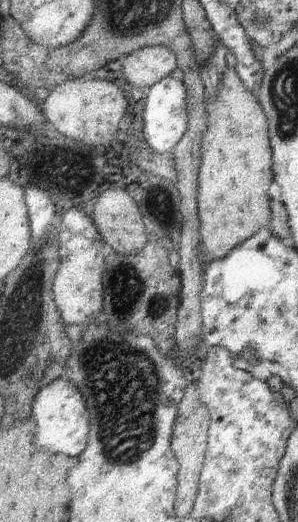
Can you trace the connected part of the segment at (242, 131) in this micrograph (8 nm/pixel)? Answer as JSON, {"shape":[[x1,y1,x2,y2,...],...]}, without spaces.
{"shape":[[236,68,227,69,219,95,206,101,206,107,209,129,201,143,203,165,199,169,198,207,204,257,210,263,215,259,226,258,243,241,271,225,271,198,267,189,275,181,275,173,269,119,259,98,247,89]]}

